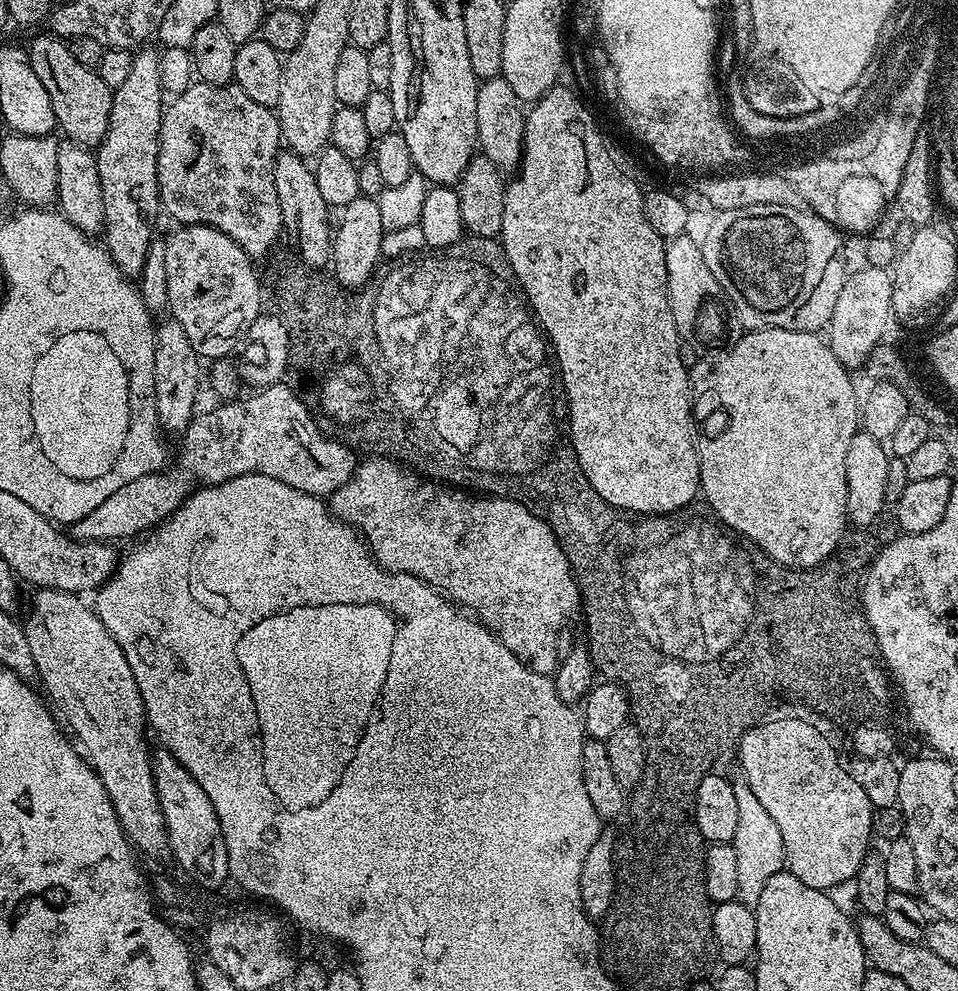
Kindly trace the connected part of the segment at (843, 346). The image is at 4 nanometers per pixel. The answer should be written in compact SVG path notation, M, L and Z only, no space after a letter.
M861 266L853 276L851 273L845 279L842 294L838 294L838 302L834 302L834 314L826 329L826 343L844 368L863 369L868 356L885 339L884 331L888 328L888 320L892 319L892 272L887 268Z

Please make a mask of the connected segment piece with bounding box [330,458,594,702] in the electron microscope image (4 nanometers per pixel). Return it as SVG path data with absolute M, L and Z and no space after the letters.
M364 458L357 463L350 482L346 482L346 486L339 488L330 498L330 511L332 515L360 533L372 557L385 572L410 574L447 596L453 604L467 610L485 628L489 628L504 643L506 650L510 650L510 654L517 656L530 671L537 672L539 676L549 676L552 679L552 685L556 687L558 694L566 702L580 702L587 696L588 689L594 683L594 665L591 656L588 655L588 634L584 622L584 604L580 601L580 587L576 584L576 577L572 574L572 563L566 558L558 538L550 530L546 521L538 518L530 510L526 510L526 506L522 506L516 500L504 500L500 496L487 494L473 494L471 491L437 482L401 464L398 460Z

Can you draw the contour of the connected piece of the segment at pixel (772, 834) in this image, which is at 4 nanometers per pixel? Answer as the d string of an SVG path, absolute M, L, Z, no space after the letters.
M736 774L730 780L734 790L734 798L738 798L738 826L734 830L732 845L734 855L738 861L738 898L747 908L755 909L758 898L762 898L762 889L774 874L785 871L784 847L782 846L782 834L774 818L758 802L754 790L746 782L743 774Z

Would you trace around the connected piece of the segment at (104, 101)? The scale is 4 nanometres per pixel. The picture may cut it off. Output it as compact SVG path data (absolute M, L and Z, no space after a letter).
M51 34L40 36L27 49L28 61L32 64L38 82L50 94L50 103L54 106L54 118L57 129L65 132L67 139L83 148L97 149L106 138L110 126L110 106L114 89L102 82L99 71L81 66L70 54L68 44Z

